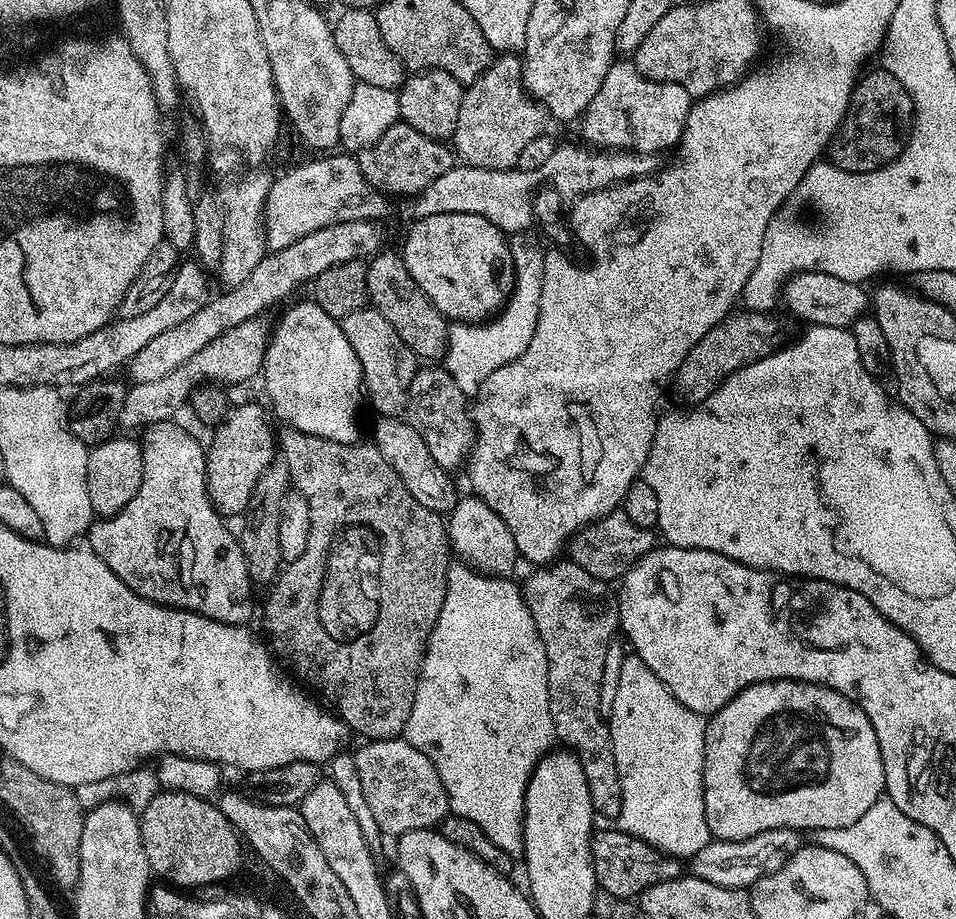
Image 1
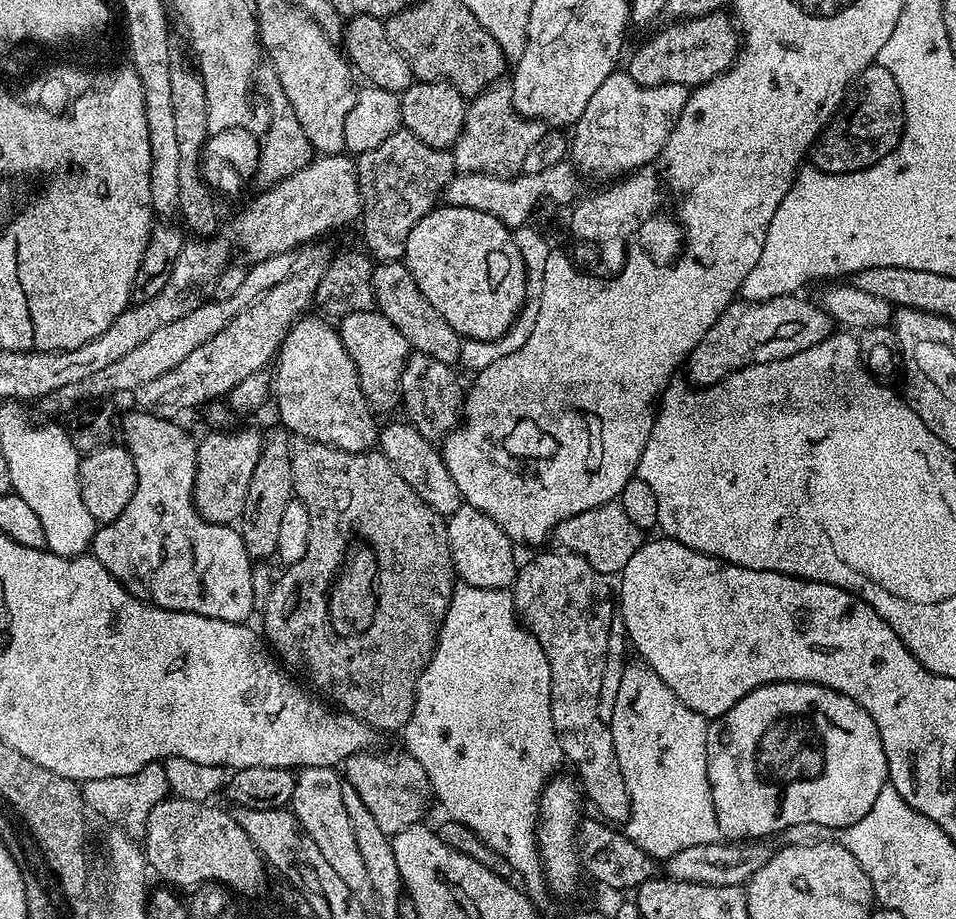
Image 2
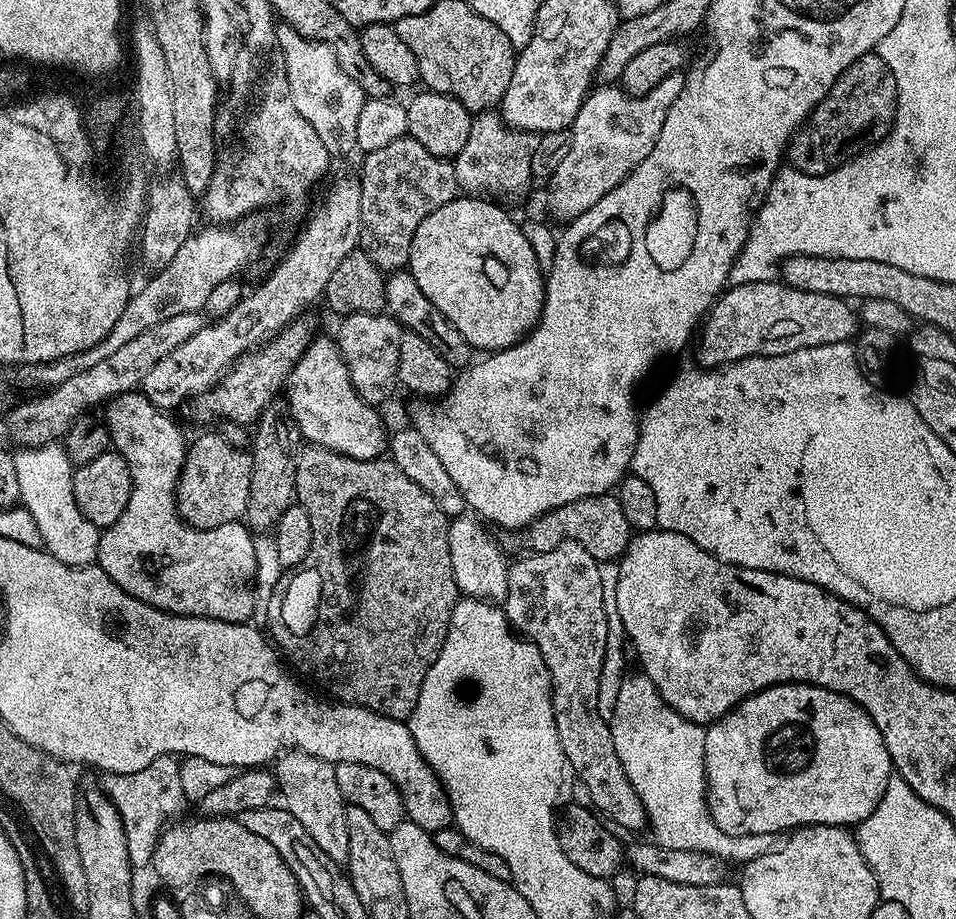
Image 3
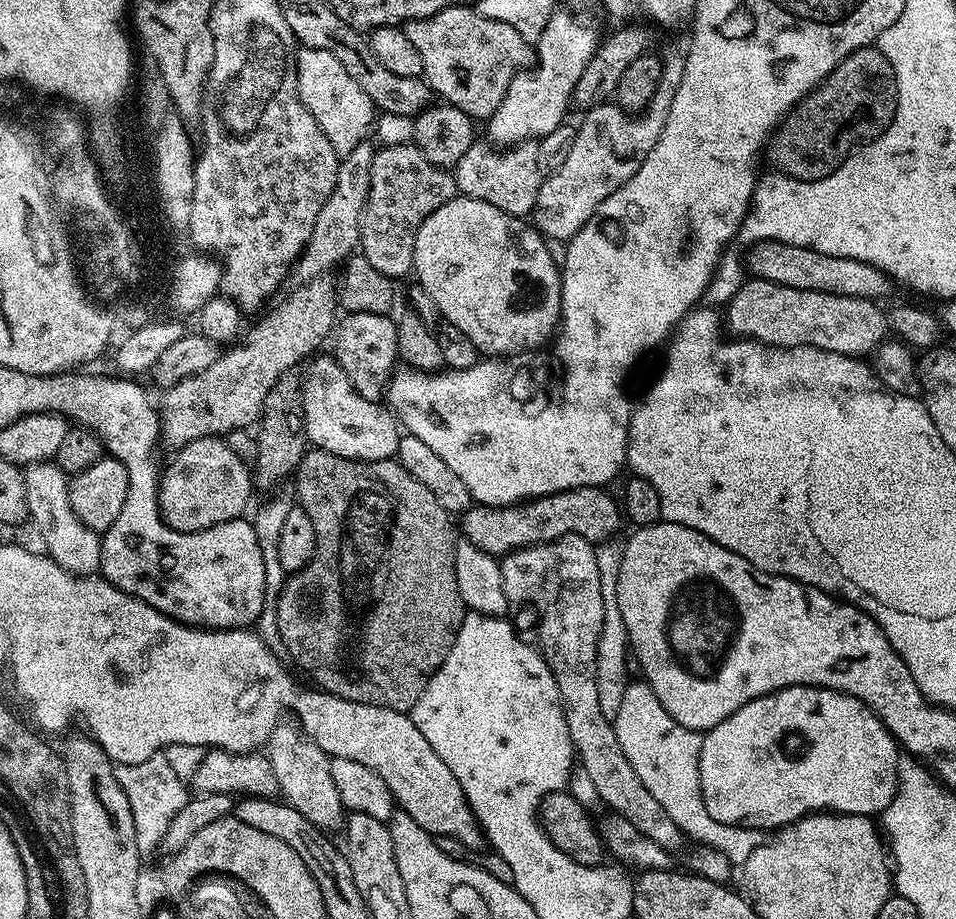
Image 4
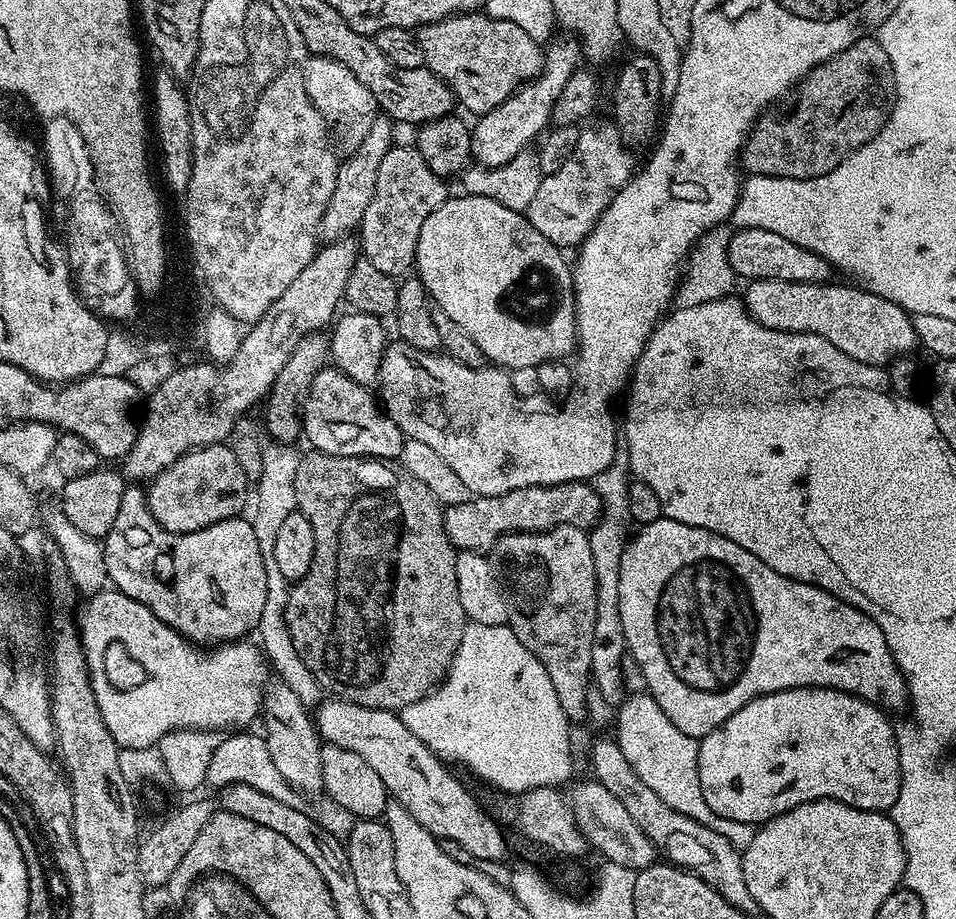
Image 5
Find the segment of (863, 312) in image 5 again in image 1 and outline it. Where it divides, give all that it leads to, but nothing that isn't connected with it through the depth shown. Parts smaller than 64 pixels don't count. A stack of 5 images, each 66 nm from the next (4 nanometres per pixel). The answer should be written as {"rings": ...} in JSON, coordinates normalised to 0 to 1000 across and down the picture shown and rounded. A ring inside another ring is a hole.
{"rings":[[[775,338],[758,344],[725,376],[718,390],[713,390],[713,398],[709,398],[705,410],[705,423],[717,435],[717,441],[734,440],[757,410],[772,404],[778,396],[804,387],[817,378],[816,353],[808,345],[810,343],[803,339]]]}

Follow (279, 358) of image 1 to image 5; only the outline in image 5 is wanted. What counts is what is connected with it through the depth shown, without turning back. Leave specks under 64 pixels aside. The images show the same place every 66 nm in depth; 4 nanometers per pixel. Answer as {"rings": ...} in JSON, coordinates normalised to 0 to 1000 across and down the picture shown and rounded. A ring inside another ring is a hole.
{"rings":[[[350,398],[339,400],[324,416],[324,429],[318,439],[316,449],[316,470],[327,489],[338,492],[341,496],[370,496],[373,498],[392,498],[403,503],[410,503],[417,497],[424,481],[424,473],[418,466],[408,456],[406,449],[395,439],[394,432],[386,423],[362,411]]]}

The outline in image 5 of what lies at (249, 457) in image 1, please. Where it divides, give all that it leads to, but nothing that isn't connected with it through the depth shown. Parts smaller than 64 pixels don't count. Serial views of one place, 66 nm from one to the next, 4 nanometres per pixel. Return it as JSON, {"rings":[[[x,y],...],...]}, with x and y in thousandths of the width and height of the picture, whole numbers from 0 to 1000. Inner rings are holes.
{"rings":[[[237,482],[217,483],[213,487],[205,487],[197,492],[186,503],[182,503],[173,514],[167,514],[154,528],[153,539],[155,554],[169,572],[179,579],[206,579],[212,575],[224,572],[233,566],[245,566],[252,560],[255,547],[262,544],[262,524],[257,516],[253,516],[253,507],[249,507],[249,498],[245,498],[245,490]]]}

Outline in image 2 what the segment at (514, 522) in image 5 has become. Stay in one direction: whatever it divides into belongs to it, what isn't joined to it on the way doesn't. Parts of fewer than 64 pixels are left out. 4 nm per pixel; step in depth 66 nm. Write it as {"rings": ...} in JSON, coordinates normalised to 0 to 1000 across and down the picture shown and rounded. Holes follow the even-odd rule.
{"rings":[[[646,546],[621,551],[617,555],[609,555],[609,559],[600,559],[600,564],[592,564],[584,568],[576,587],[583,588],[585,595],[592,601],[603,601],[629,627],[636,629],[638,625],[652,622],[655,612],[663,607],[663,603],[672,591],[672,576],[663,572],[659,564],[655,564],[655,555]]]}

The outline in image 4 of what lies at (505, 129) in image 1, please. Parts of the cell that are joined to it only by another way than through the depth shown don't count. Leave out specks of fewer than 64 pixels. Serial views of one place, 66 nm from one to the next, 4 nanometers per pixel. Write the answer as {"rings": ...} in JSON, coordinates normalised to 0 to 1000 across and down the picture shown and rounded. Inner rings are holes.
{"rings":[[[547,152],[545,157],[527,159],[522,163],[509,156],[502,156],[496,155],[477,178],[475,190],[478,210],[500,220],[513,220],[513,224],[521,224],[521,229],[535,235],[555,236],[561,229],[567,195],[563,185],[562,153]]]}

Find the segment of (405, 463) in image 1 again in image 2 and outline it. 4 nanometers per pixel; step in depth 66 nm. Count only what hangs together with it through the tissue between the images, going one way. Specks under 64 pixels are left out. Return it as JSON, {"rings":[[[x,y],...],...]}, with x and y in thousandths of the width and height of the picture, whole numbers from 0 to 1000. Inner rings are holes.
{"rings":[[[426,459],[419,461],[406,461],[396,467],[395,491],[425,520],[425,529],[446,546],[457,559],[465,564],[473,561],[475,555],[479,555],[485,547],[485,539],[479,533],[475,519],[467,507],[461,489],[453,480],[448,479],[441,472],[437,472],[434,464]]]}

